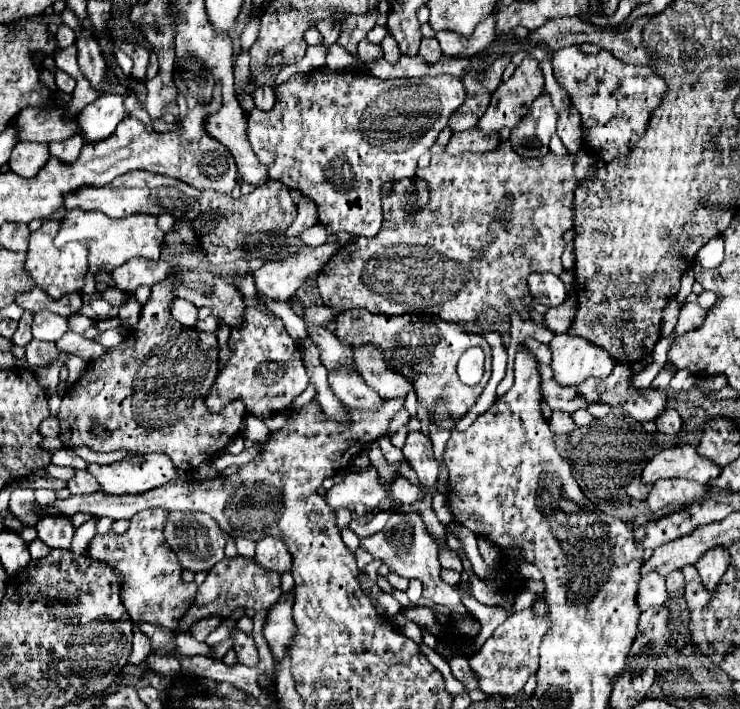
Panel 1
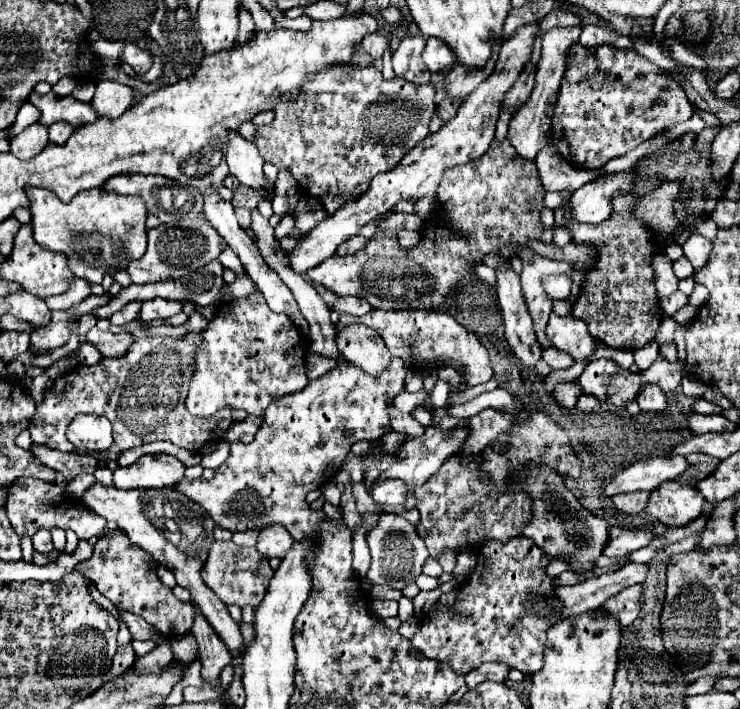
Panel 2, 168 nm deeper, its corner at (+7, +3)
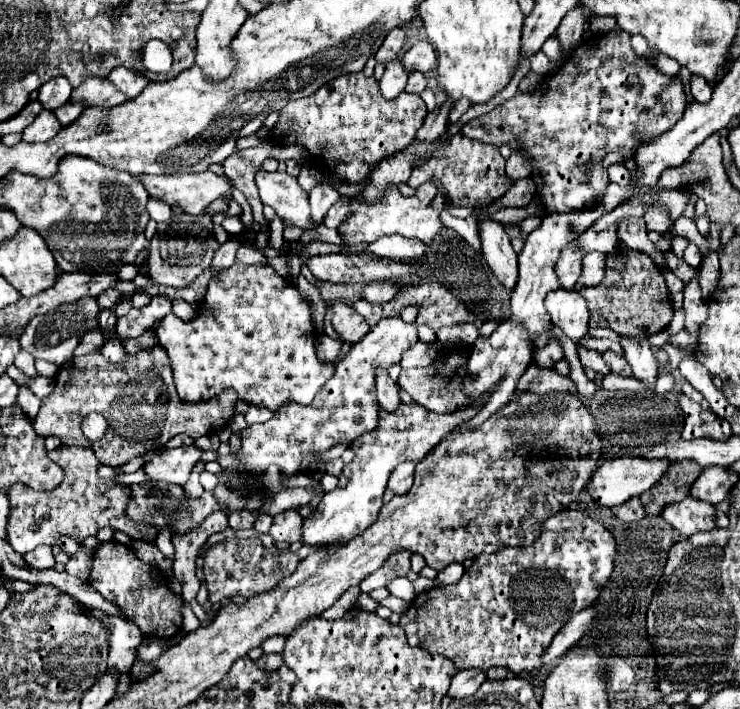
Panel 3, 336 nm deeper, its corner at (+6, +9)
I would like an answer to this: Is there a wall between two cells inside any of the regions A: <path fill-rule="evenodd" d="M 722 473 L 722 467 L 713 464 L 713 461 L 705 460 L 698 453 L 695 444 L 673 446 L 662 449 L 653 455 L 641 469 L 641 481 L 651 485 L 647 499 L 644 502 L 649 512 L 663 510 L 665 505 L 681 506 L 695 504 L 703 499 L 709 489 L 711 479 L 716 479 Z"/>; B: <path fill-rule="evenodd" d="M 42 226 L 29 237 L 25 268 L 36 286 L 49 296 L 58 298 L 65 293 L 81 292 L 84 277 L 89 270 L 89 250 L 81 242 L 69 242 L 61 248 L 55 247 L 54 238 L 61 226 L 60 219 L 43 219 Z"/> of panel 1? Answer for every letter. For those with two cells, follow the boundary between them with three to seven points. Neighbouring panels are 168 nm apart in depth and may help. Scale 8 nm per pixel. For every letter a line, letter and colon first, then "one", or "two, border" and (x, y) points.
A: two, border (708, 484), (683, 477), (672, 477), (658, 479), (651, 485)
B: one

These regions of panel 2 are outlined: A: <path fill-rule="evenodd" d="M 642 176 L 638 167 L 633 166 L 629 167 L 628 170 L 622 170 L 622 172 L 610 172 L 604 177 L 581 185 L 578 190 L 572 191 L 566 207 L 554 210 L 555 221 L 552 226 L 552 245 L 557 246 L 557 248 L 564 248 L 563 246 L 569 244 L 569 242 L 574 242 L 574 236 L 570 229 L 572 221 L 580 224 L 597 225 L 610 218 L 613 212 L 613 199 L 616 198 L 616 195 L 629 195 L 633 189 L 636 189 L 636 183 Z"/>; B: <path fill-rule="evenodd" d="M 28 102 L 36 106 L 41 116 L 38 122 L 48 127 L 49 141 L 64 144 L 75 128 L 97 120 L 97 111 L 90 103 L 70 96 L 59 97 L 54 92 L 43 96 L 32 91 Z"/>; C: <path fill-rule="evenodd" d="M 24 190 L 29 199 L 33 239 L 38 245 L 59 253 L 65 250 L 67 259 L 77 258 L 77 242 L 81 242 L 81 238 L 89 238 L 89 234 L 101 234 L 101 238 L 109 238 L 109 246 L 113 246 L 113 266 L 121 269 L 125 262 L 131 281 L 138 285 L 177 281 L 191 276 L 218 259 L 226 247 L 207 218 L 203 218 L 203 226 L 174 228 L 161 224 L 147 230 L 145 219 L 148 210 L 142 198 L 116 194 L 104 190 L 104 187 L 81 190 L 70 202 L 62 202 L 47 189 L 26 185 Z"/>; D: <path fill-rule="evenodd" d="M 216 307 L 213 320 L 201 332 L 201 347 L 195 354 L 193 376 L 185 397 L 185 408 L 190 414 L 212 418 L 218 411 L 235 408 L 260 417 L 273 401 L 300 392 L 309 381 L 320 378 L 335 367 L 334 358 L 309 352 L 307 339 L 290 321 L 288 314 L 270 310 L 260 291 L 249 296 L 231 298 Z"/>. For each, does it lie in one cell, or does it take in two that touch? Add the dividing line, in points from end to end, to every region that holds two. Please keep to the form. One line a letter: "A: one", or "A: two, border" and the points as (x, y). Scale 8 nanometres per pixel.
A: one
B: two, border (47, 126), (53, 122), (63, 120), (68, 121), (75, 127)
C: two, border (149, 230), (145, 251), (126, 267)
D: two, border (309, 352), (305, 356), (306, 376), (309, 380)

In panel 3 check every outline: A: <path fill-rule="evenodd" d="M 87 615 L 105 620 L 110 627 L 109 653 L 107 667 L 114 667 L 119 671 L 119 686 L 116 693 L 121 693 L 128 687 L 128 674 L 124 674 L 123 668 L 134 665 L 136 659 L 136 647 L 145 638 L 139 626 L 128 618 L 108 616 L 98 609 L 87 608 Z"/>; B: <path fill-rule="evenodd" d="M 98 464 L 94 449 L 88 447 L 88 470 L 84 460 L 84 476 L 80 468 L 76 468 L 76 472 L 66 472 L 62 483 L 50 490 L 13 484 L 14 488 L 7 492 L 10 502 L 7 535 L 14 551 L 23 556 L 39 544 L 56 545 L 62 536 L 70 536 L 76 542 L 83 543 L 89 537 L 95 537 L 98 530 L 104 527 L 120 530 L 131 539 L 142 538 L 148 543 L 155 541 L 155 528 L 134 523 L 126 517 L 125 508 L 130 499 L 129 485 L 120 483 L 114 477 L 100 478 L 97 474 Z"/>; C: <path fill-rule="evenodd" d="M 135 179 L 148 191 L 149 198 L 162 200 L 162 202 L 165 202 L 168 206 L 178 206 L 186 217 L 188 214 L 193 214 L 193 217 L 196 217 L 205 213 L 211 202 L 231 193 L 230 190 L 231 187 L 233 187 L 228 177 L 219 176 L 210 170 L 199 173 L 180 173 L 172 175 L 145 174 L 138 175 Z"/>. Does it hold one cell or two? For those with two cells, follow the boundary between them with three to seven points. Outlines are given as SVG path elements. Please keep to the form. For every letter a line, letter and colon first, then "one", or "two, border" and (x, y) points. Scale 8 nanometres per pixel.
A: one
B: one
C: one

